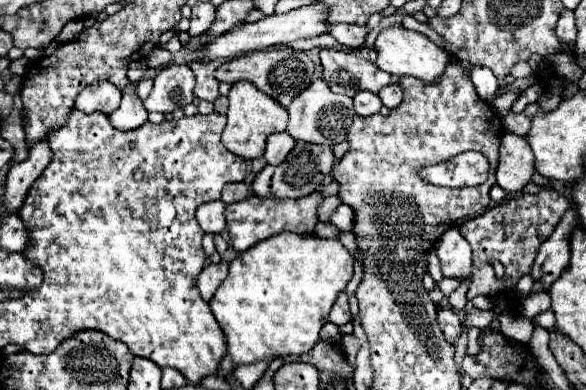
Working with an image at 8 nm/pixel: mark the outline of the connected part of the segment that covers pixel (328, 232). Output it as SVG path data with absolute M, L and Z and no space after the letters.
M318 222L314 236L318 236L318 238L338 238L340 228L336 228L332 222Z

